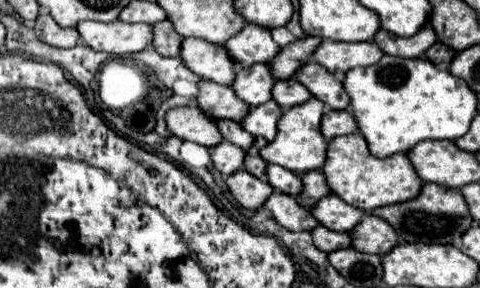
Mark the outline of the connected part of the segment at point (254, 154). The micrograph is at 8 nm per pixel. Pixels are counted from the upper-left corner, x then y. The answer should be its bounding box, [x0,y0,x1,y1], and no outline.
[244,137,268,179]

